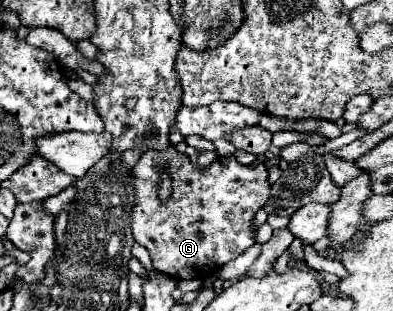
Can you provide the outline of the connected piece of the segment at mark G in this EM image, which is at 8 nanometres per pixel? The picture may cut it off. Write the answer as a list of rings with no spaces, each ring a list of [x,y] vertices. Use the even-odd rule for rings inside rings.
[[[176,145],[146,151],[130,173],[130,185],[136,197],[132,235],[148,249],[154,269],[174,279],[206,279],[254,245],[256,227],[252,219],[270,193],[268,171],[262,161],[242,165],[236,157],[218,157],[208,169],[200,169]],[[162,171],[172,179],[172,195],[166,201],[158,197]]]

